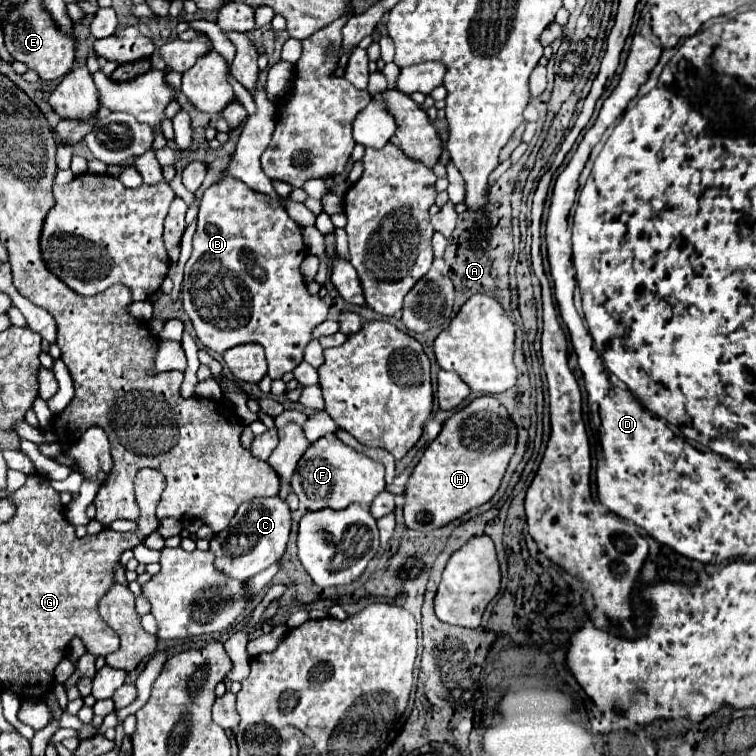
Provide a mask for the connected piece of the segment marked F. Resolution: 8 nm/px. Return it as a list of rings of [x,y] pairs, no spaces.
[[[326,435],[312,443],[306,449],[304,457],[300,457],[300,465],[292,475],[292,491],[308,511],[324,507],[344,509],[352,503],[368,507],[372,503],[372,497],[384,491],[384,487],[384,465],[344,445],[336,435]]]

